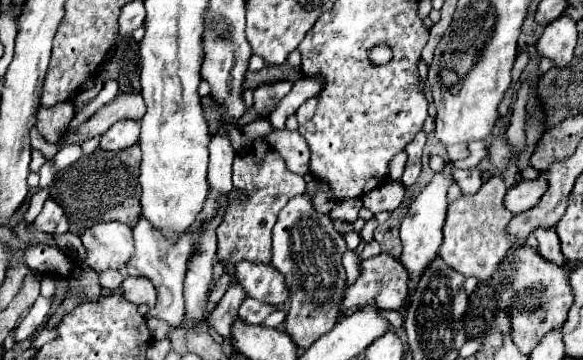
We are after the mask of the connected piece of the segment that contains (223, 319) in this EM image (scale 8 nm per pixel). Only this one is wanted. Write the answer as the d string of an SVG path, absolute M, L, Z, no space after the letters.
M232 286L224 298L216 304L210 316L204 320L208 328L214 328L222 338L230 338L230 326L238 314L238 306L246 298L246 292L240 286Z

